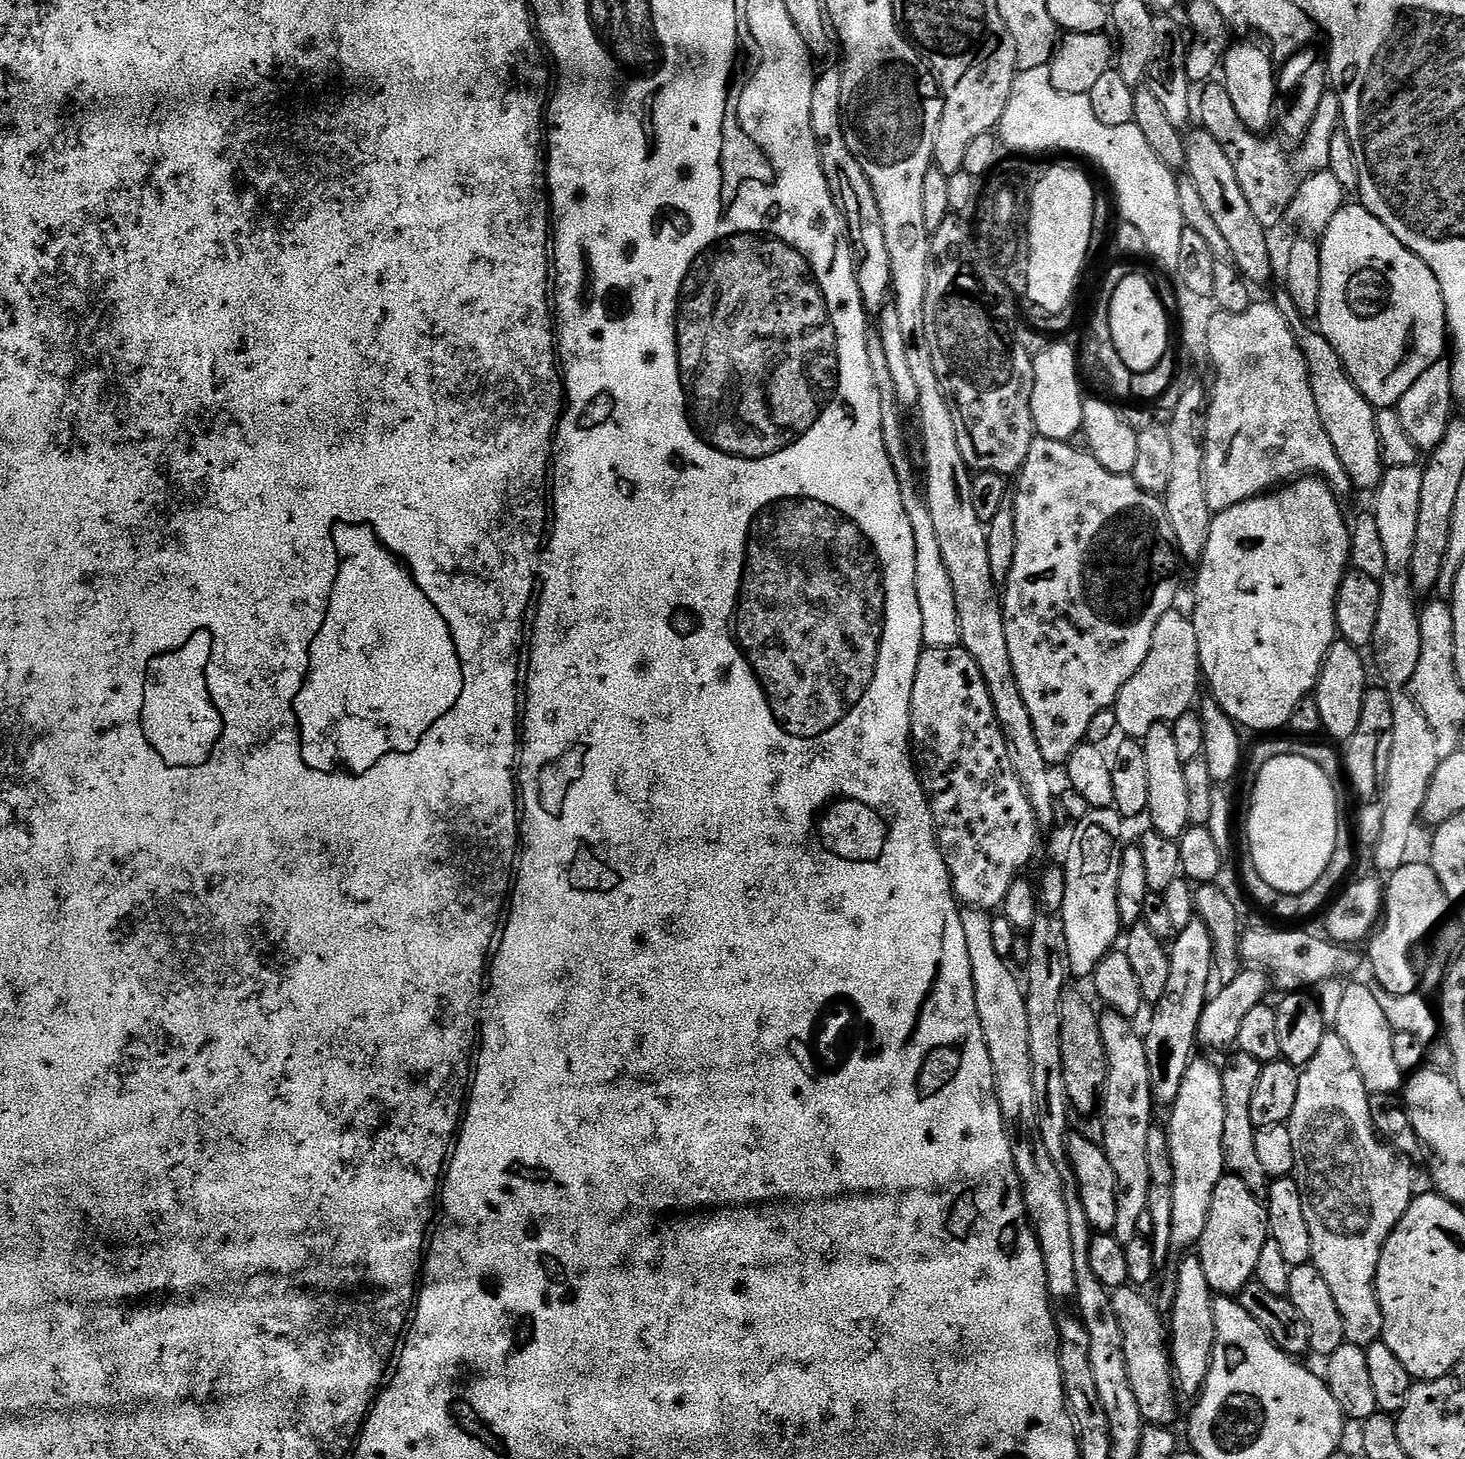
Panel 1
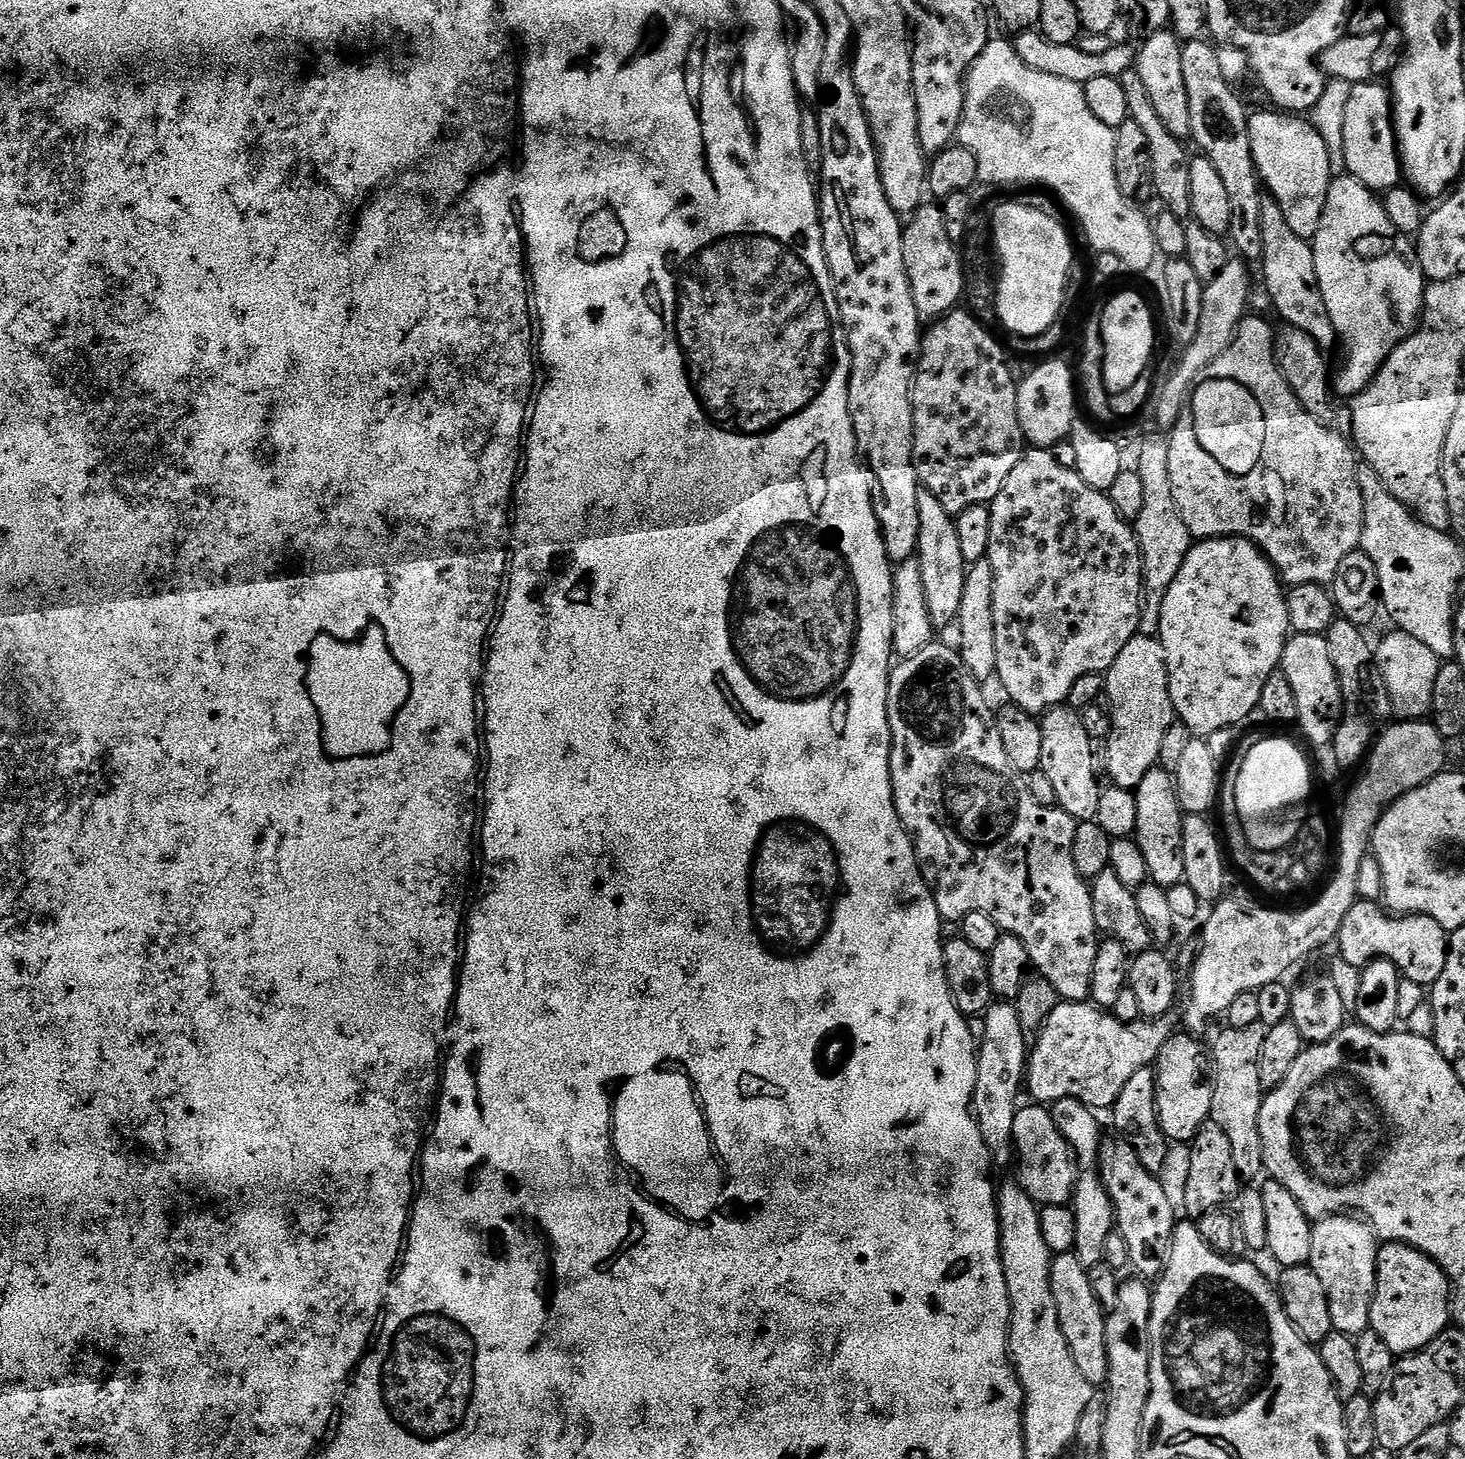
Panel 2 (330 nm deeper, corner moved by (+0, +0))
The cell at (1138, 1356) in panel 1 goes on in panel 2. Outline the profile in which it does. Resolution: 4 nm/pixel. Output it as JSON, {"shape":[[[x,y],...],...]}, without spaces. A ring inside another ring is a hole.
{"shape":[[[1075,1251],[1053,1255],[1050,1286],[1054,1294],[1054,1306],[1058,1306],[1062,1334],[1066,1334],[1070,1354],[1074,1354],[1074,1363],[1078,1366],[1082,1378],[1086,1378],[1086,1382],[1094,1386],[1107,1385],[1110,1358],[1106,1350],[1106,1311],[1095,1296],[1089,1268],[1082,1266]]]}

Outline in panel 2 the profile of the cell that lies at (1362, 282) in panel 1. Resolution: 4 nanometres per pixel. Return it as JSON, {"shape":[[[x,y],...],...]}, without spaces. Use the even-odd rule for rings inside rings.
{"shape":[[[1337,176],[1333,179],[1332,185],[1328,187],[1326,194],[1326,206],[1322,214],[1322,222],[1318,226],[1318,234],[1310,241],[1314,250],[1314,266],[1318,270],[1318,286],[1322,290],[1322,298],[1326,302],[1326,310],[1330,314],[1330,322],[1334,326],[1338,337],[1339,347],[1344,347],[1344,361],[1340,364],[1340,369],[1334,372],[1334,392],[1337,397],[1345,396],[1351,398],[1360,392],[1365,392],[1372,384],[1372,379],[1380,373],[1381,366],[1390,358],[1390,354],[1397,346],[1404,341],[1407,336],[1411,336],[1424,306],[1424,290],[1426,287],[1426,277],[1420,268],[1420,263],[1416,257],[1416,245],[1404,233],[1398,231],[1394,222],[1386,214],[1383,203],[1378,199],[1377,193],[1371,192],[1366,185],[1358,182],[1358,178],[1349,176]]]}

